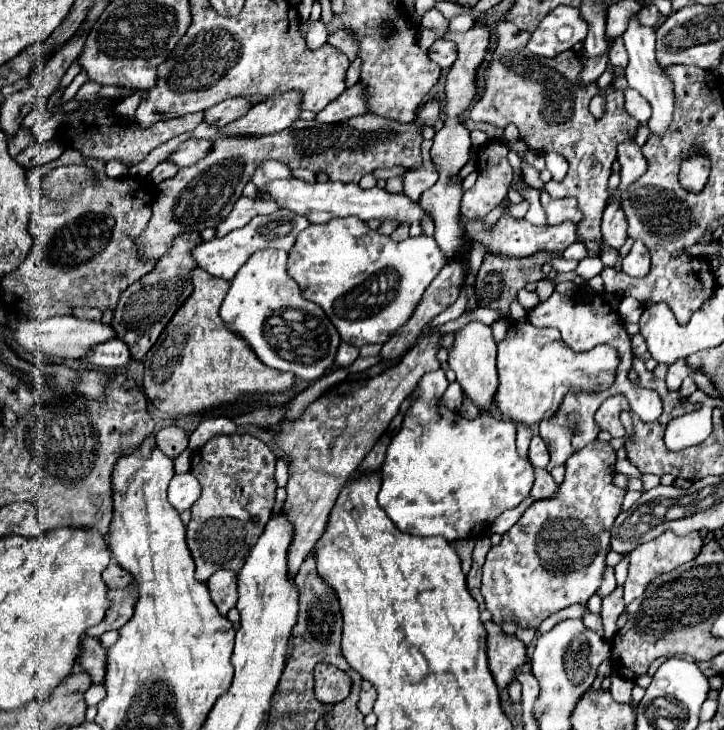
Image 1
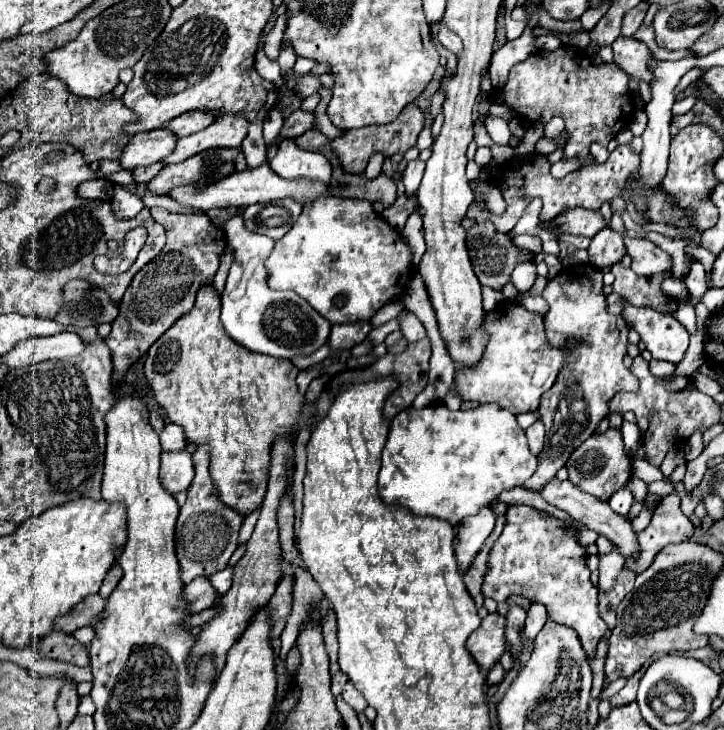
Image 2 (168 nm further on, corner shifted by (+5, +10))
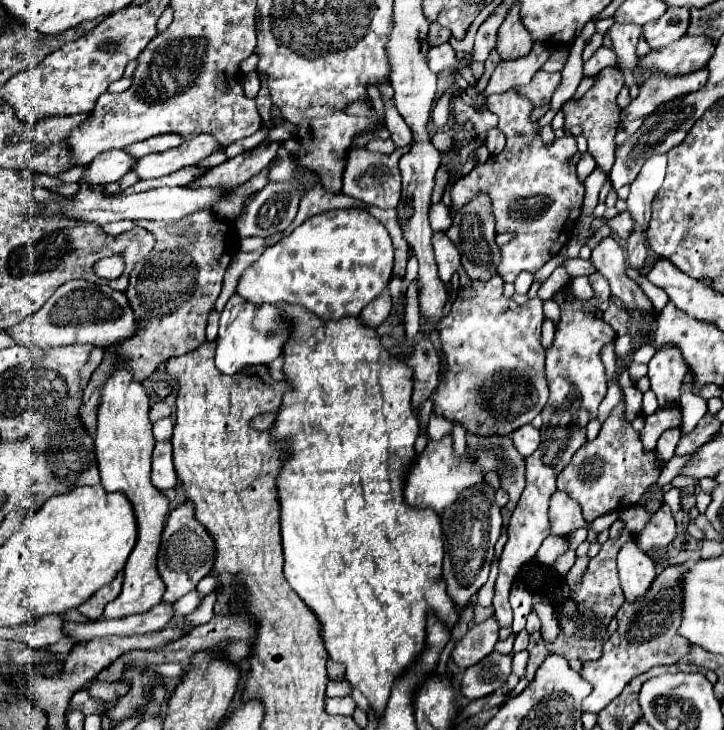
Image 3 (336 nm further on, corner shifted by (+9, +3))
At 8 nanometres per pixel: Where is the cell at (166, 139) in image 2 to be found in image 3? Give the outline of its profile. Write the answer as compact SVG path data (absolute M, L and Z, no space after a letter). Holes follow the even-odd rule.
M108 150L96 156L82 176L86 186L104 186L108 182L120 180L126 172L130 172L132 162L136 162L132 156L128 156L124 150Z

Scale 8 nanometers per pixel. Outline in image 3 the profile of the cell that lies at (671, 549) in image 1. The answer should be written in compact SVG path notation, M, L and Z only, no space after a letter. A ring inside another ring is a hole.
M662 504L662 508L648 520L644 530L636 536L636 544L640 550L650 552L654 546L668 546L676 536L676 522L670 512L668 504Z

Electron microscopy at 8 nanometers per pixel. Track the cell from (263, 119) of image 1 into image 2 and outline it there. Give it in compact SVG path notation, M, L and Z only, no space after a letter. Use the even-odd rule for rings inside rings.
M244 113L220 115L204 131L182 137L178 141L172 157L166 157L164 163L178 163L178 161L184 161L184 159L188 159L200 151L212 149L212 147L240 147L246 133L248 133L248 119Z

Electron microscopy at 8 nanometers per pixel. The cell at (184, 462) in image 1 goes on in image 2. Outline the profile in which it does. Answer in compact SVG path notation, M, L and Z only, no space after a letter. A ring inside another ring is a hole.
M168 423L160 435L164 451L184 451L188 449L188 441L184 439L184 431L176 423Z

